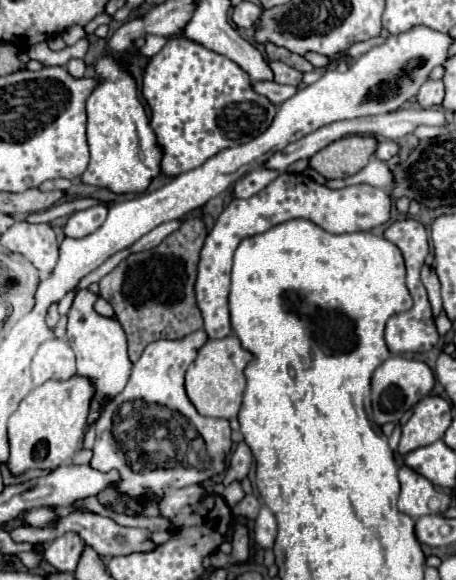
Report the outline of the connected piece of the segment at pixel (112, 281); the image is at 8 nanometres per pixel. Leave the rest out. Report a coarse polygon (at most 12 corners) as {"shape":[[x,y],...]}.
{"shape":[[186,220],[100,280],[132,362],[204,326],[206,234]]}

